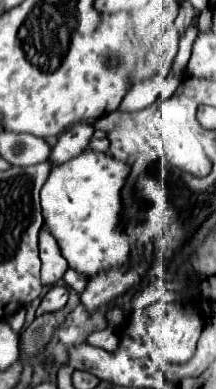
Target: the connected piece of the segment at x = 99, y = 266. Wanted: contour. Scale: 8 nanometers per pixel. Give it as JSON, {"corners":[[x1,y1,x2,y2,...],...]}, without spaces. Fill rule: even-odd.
{"corners":[[84,150,74,160,52,168,46,184,42,186,44,226,56,238,70,268,84,276,116,268,126,262,132,252,134,236,120,230,118,216,122,210,120,188,126,182,126,172,130,172,128,164,118,164,118,160,110,160,110,156,102,152]]}

